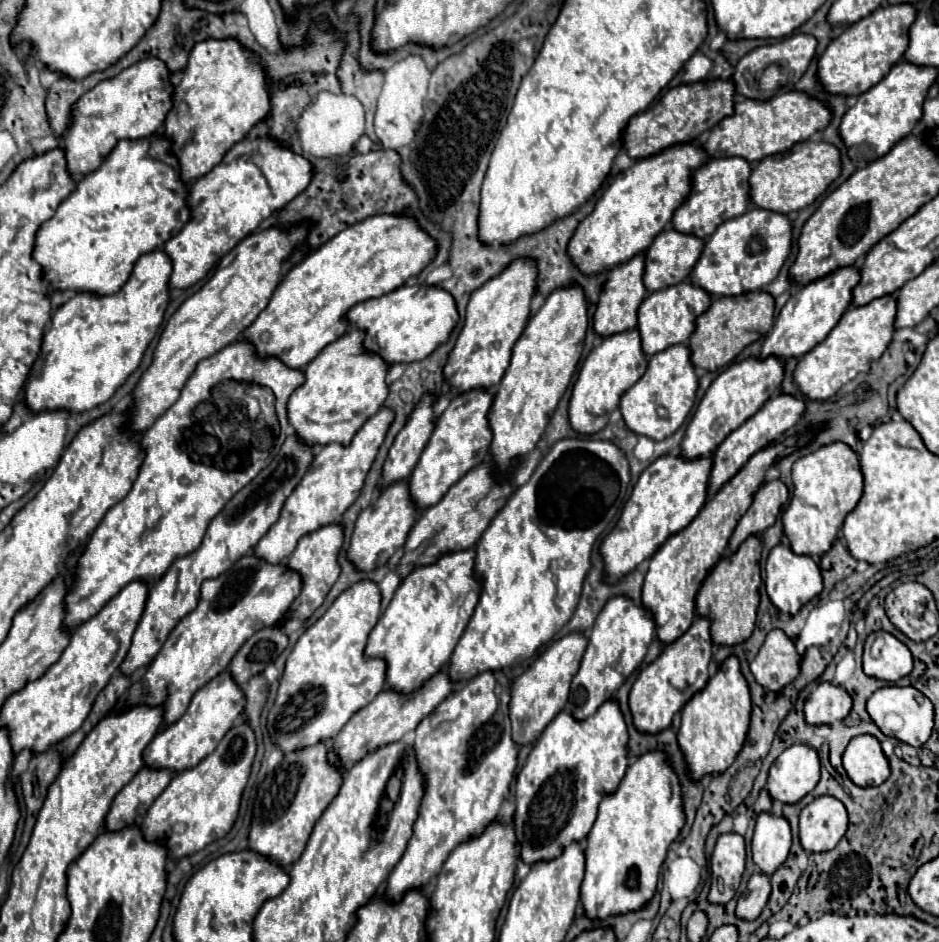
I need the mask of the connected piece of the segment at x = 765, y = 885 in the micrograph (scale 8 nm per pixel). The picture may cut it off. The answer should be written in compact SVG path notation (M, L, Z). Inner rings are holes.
M753 874L747 884L747 890L741 894L741 898L737 902L737 918L755 920L761 914L763 906L767 904L769 894L771 894L769 876Z

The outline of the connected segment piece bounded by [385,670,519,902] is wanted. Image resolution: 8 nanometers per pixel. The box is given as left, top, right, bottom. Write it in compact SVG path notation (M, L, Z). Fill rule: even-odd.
M485 670L473 676L469 682L459 686L451 696L447 696L427 718L423 718L417 726L415 752L419 758L419 768L427 778L427 790L421 802L419 816L413 824L413 836L407 844L405 854L399 864L393 868L387 880L387 898L397 902L407 890L425 888L429 880L441 870L449 852L469 840L471 836L481 834L499 814L499 808L509 794L509 786L517 768L519 746L511 738L511 722L509 722L509 702L511 688L503 670Z

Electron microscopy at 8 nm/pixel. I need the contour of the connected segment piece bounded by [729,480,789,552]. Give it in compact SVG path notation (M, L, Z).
M771 480L759 488L759 492L753 498L753 504L745 512L745 516L739 520L731 542L729 550L735 552L741 542L745 542L751 534L761 534L769 526L773 526L775 518L781 514L783 506L789 500L789 490L781 480Z

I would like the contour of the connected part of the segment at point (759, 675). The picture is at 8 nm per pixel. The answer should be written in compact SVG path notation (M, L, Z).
M771 630L751 662L751 672L763 688L773 692L783 690L783 686L793 682L799 674L799 654L793 640L781 630Z

